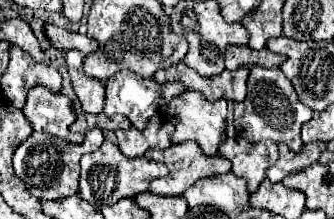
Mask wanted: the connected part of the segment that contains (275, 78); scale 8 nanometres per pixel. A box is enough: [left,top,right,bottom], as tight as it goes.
[234,66,312,152]

